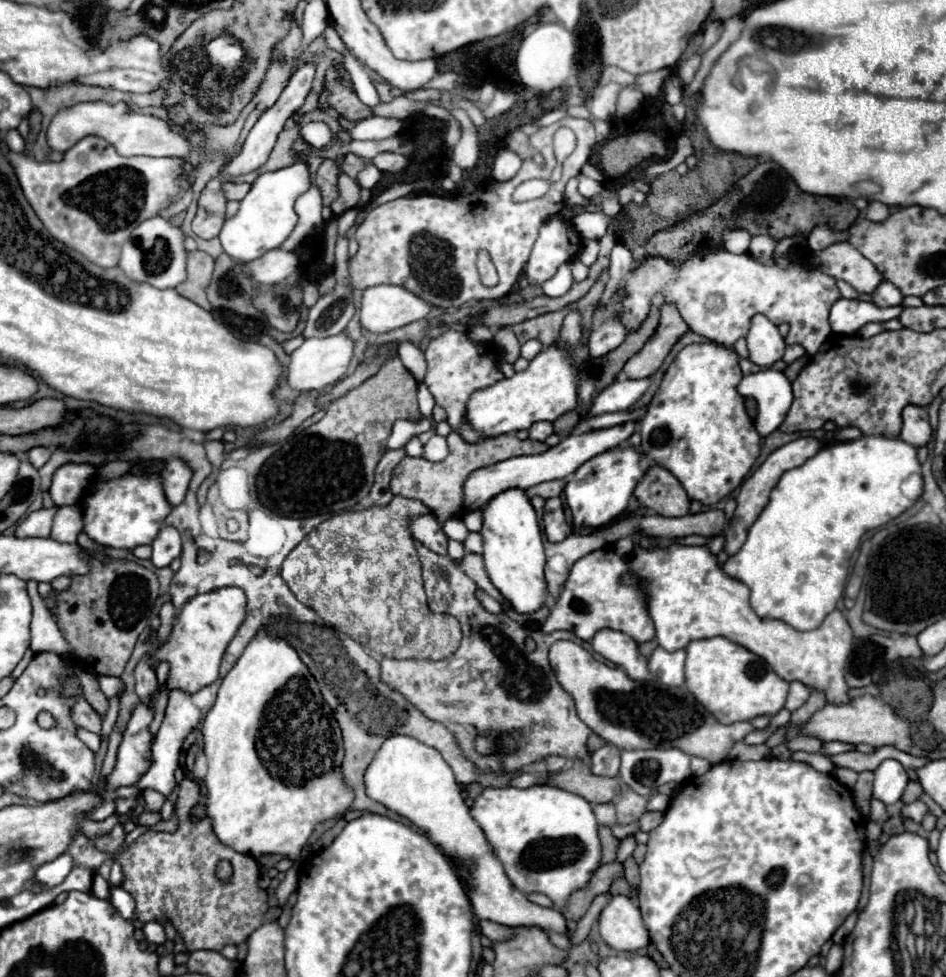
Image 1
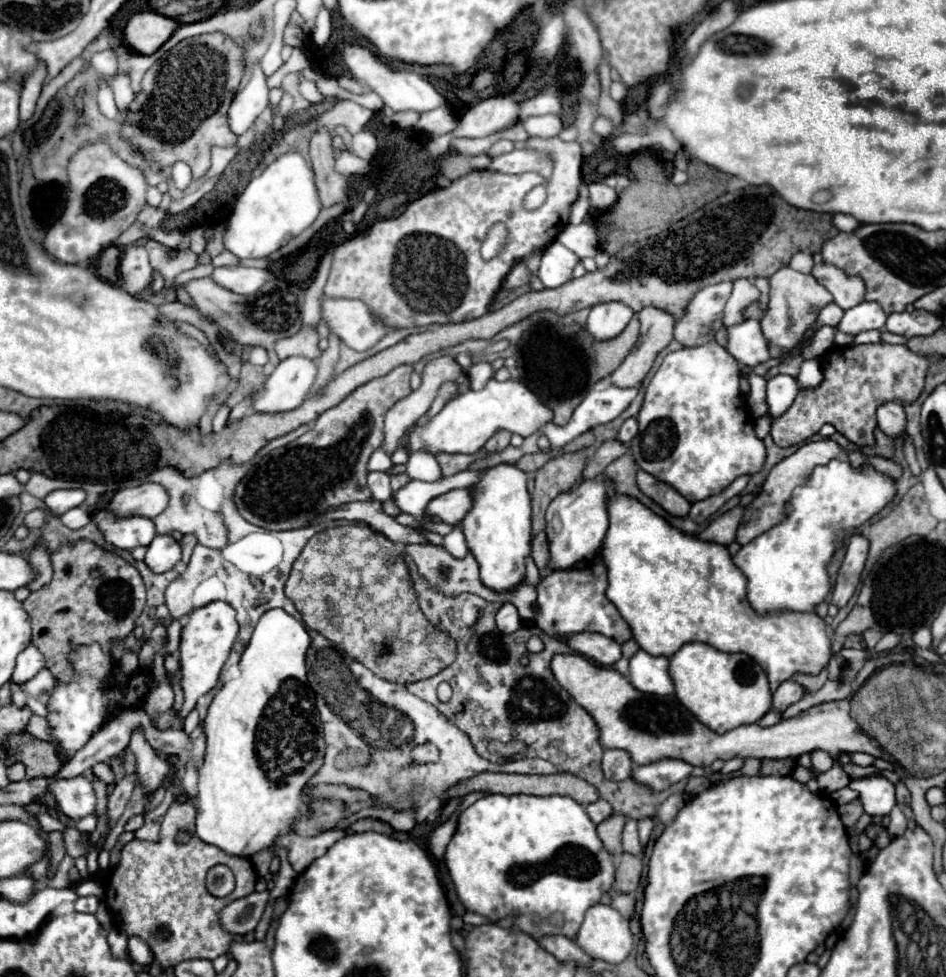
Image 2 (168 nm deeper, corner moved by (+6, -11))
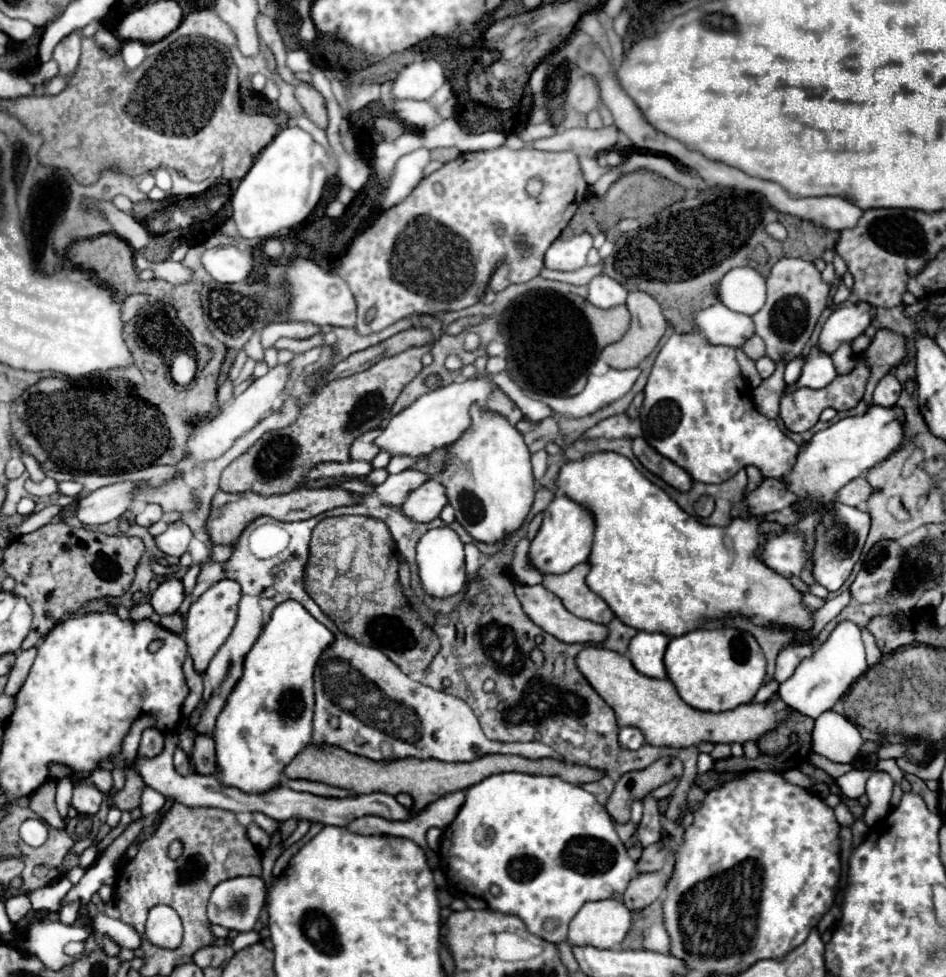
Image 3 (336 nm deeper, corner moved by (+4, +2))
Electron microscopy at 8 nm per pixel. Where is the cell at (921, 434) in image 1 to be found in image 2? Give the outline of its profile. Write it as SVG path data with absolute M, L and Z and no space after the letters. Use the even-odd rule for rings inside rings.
M899 401L885 403L877 409L879 429L891 437L905 437L907 433L907 415Z

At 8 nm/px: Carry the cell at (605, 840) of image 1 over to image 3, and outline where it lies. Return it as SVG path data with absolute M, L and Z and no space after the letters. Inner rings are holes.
M665 756L663 760L655 760L655 764L651 764L651 768L643 768L639 772L627 772L623 774L617 784L613 794L609 796L607 802L607 812L613 820L617 820L619 824L629 822L629 814L631 814L631 804L635 800L643 800L651 790L659 788L661 784L669 782L675 776L683 774L683 764L679 758L671 758Z

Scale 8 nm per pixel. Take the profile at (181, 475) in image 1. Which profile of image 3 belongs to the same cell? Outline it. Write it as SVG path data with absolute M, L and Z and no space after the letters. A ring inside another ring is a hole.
M121 482L121 484L99 488L79 500L75 516L83 524L105 524L115 518L121 518L121 514L129 510L129 504L133 502L133 494L139 488L145 488L145 484Z

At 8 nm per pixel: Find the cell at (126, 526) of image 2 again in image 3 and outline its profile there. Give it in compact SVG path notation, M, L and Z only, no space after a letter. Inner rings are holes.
M147 504L147 506L137 514L135 522L141 524L141 526L151 526L151 524L155 524L161 516L163 516L163 510L161 510L159 504Z

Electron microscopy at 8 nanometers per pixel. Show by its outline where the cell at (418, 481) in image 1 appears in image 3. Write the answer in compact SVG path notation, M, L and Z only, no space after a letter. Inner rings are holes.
M495 388L495 390L491 392L487 404L491 406L491 410L507 416L511 424L517 424L517 422L523 418L523 414L521 414L521 410L517 408L517 404L515 404L501 388Z

